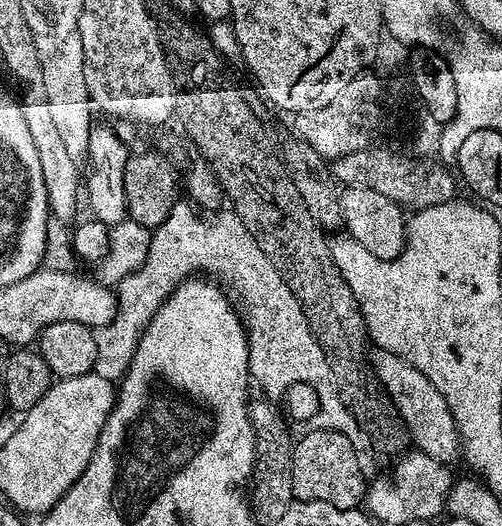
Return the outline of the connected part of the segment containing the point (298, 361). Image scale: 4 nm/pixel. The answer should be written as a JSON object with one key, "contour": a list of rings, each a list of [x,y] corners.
{"contour":[[[175,204],[168,219],[153,230],[142,266],[117,282],[118,314],[100,333],[100,353],[104,361],[121,370],[133,357],[142,330],[159,305],[173,293],[175,285],[202,274],[219,277],[214,279],[223,286],[234,285],[242,300],[240,309],[244,314],[246,342],[251,355],[250,377],[262,385],[279,387],[303,380],[307,376],[305,365],[319,360],[322,348],[306,324],[302,304],[290,290],[288,281],[278,276],[270,261],[266,261],[251,244],[248,231],[237,213],[227,211],[218,218],[210,217],[205,221],[193,204],[182,204]]]}

